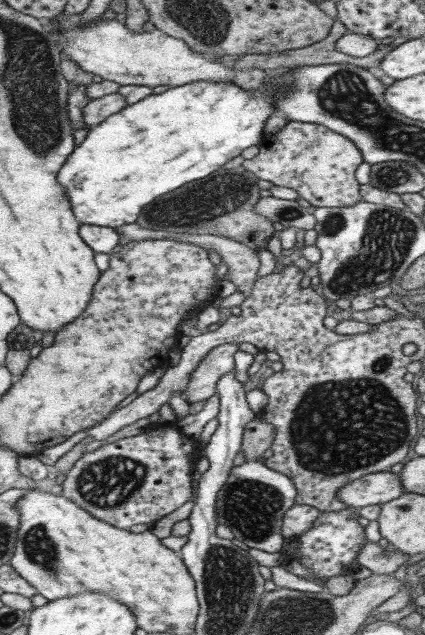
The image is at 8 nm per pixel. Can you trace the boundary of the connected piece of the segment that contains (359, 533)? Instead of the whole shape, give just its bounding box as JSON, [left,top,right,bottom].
[288,507,366,581]

